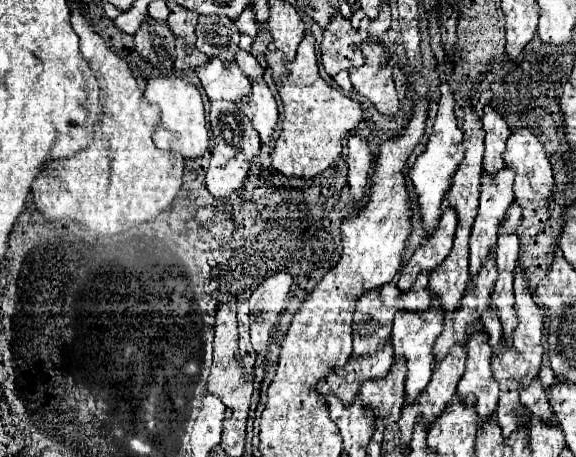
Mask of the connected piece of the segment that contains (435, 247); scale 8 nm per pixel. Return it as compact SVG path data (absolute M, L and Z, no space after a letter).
M449 208L441 216L441 224L439 224L437 232L429 240L425 240L415 250L411 260L403 266L403 272L401 272L399 282L397 282L401 292L409 292L409 288L413 286L415 278L421 272L429 272L431 274L435 268L441 266L441 262L447 258L447 254L449 254L449 250L453 246L455 226L457 226L457 214Z

